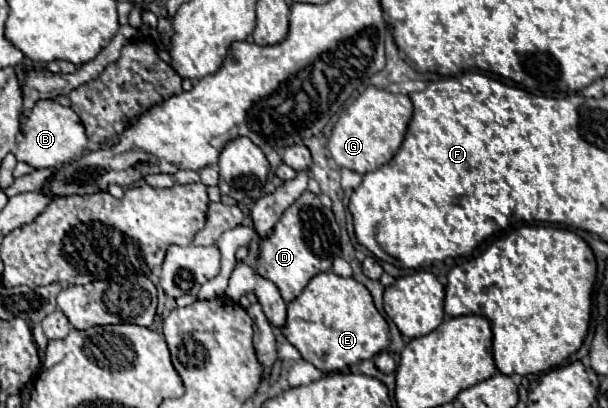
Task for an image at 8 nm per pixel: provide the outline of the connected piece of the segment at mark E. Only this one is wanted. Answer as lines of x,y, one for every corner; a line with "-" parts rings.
318,273
316,277
310,279
306,289
300,293
300,297
296,297
296,301
292,301
288,305
288,321
286,321
286,327
282,329
282,333
300,351
302,359
310,361
322,373
332,373
332,369
342,371
346,367
356,365
356,361
372,359
374,355
384,351
390,341
388,323
374,307
370,291
364,285
360,285
358,281
344,279
336,273

